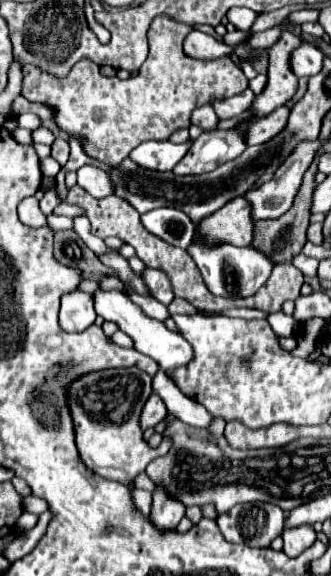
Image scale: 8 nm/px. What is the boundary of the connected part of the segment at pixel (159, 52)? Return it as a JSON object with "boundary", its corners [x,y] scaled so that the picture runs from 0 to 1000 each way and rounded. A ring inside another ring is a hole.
{"boundary":[[[474,28],[450,49],[450,101],[426,115],[426,122],[390,135],[323,135],[299,125],[293,111],[269,101],[245,101],[208,125],[202,135],[160,135],[160,128],[142,128],[136,122],[118,122],[106,111],[69,115],[69,153],[63,167],[76,167],[94,177],[142,181],[160,188],[160,208],[178,226],[202,229],[215,240],[227,240],[263,271],[317,281],[329,288],[360,285],[372,274],[390,271],[390,264],[444,243],[511,243],[511,236],[541,222],[577,219],[577,194],[613,181],[637,181],[656,170],[698,170],[722,160],[734,160],[752,149],[752,139],[740,128],[710,115],[710,108],[692,97],[674,97],[662,104],[589,104],[571,101],[553,90],[553,66],[583,49],[529,38],[523,31]]]}

